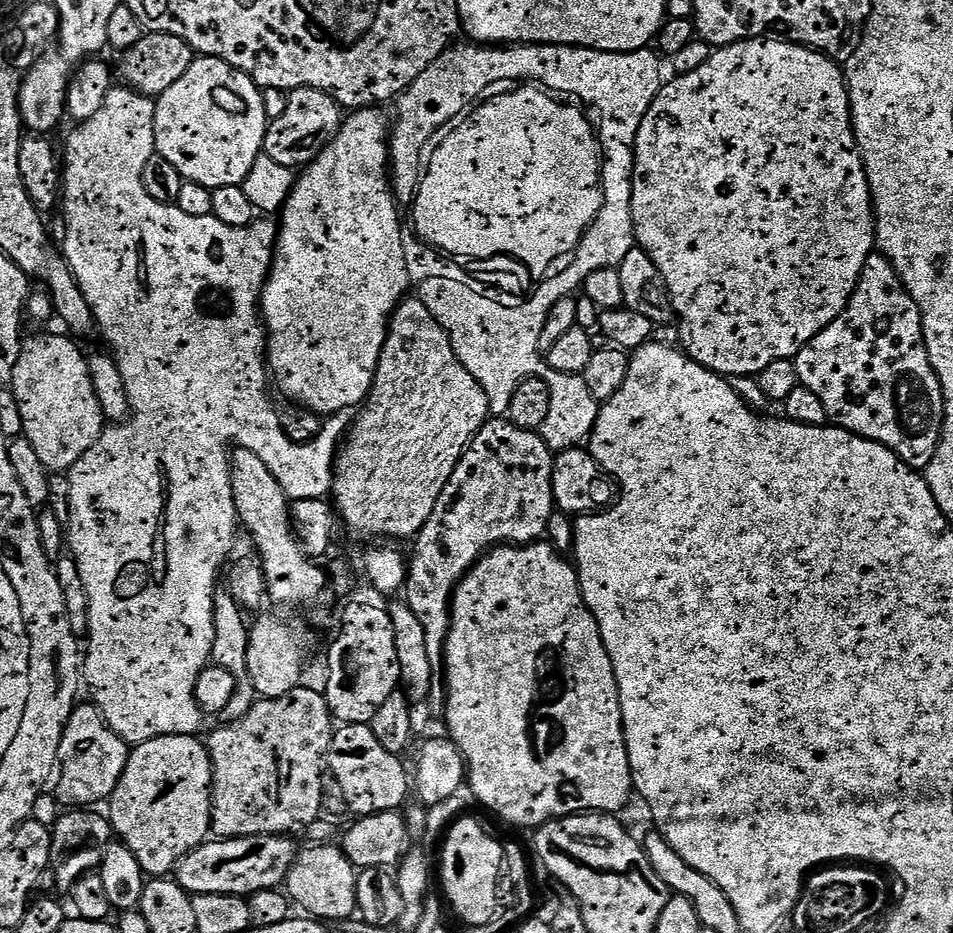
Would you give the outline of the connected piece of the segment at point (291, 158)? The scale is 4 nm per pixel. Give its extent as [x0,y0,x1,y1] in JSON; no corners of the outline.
[263,88,342,169]

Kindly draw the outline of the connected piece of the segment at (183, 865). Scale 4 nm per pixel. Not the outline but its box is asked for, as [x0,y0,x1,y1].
[174,835,298,896]

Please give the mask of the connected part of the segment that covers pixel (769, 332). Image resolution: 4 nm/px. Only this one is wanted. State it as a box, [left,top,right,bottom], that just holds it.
[632,38,876,378]

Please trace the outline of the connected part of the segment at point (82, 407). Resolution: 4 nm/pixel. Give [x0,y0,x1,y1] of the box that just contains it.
[10,332,106,473]

